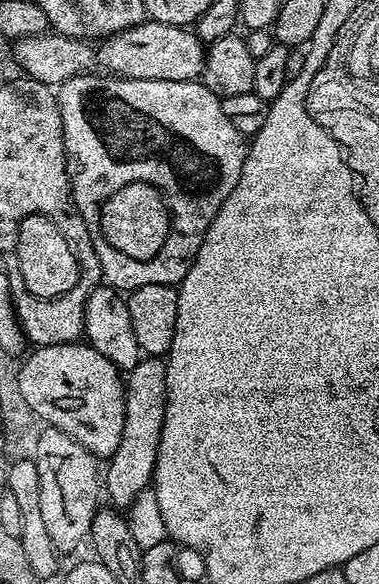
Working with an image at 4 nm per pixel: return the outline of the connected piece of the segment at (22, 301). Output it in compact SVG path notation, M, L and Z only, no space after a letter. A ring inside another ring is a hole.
M70 197L66 201L62 201L61 209L57 214L57 222L60 231L70 238L76 259L79 261L79 282L76 283L76 286L56 300L43 300L30 296L25 291L16 294L16 313L19 322L23 325L23 333L32 346L69 345L78 342L84 336L83 312L85 311L85 303L91 292L103 281L103 272L101 271L101 263L93 251L92 234L87 234L82 220L84 221L84 218L77 212L75 203Z

